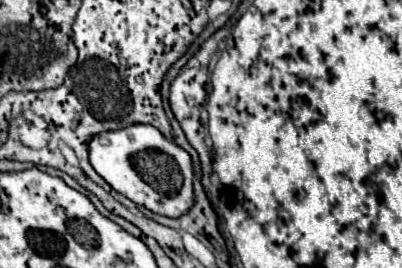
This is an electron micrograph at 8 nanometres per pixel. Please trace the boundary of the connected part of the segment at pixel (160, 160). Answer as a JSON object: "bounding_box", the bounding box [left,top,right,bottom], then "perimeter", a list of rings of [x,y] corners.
{"bounding_box":[89,124,195,218],"perimeter":[[[137,124],[117,132],[97,134],[89,142],[89,160],[113,190],[155,214],[179,218],[195,204],[191,156],[153,126]]]}

